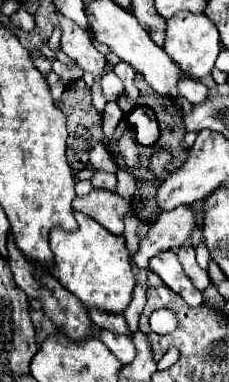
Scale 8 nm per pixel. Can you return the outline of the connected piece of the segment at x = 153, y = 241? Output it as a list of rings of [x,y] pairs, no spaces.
[[[177,207],[175,211],[161,213],[149,227],[147,235],[139,241],[139,251],[133,257],[135,265],[147,269],[153,255],[173,247],[181,247],[189,239],[193,229],[197,229],[197,219],[191,207]]]

